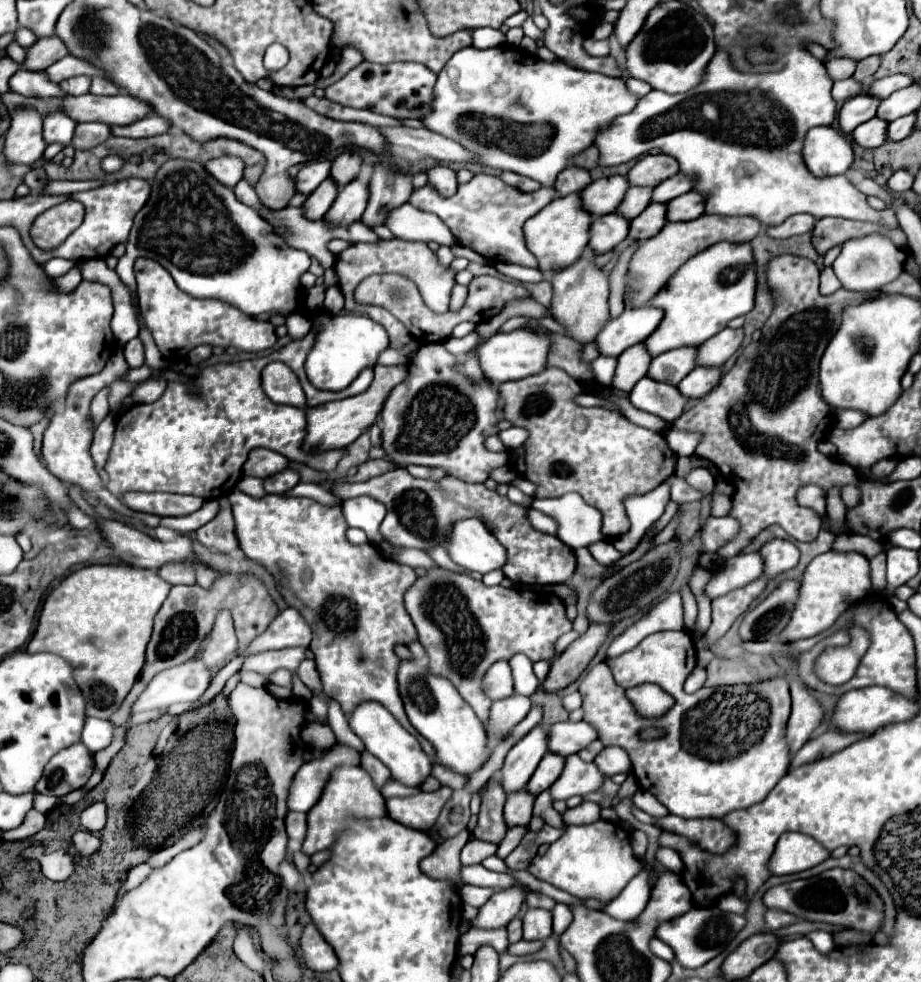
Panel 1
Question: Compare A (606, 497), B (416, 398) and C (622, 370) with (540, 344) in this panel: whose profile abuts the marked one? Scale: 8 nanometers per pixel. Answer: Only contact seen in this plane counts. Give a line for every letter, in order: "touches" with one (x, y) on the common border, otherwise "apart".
A: touches (521, 378)
B: touches (489, 381)
C: apart

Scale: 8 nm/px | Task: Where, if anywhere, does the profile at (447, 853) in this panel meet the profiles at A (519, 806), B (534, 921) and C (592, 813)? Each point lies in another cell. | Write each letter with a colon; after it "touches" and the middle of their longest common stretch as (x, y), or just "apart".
A: apart
B: apart
C: apart

